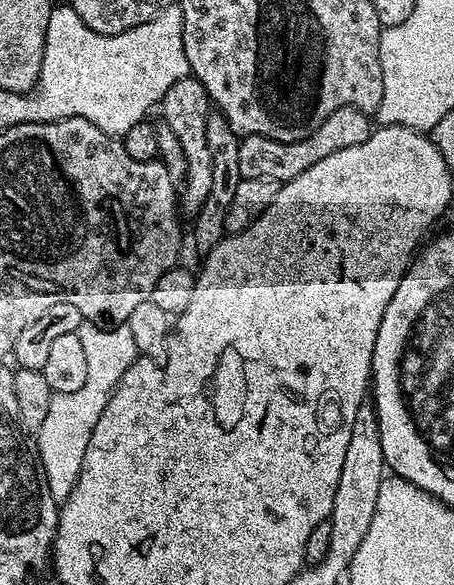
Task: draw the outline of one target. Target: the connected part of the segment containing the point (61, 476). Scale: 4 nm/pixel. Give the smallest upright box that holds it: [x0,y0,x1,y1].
[36,321,140,503]

